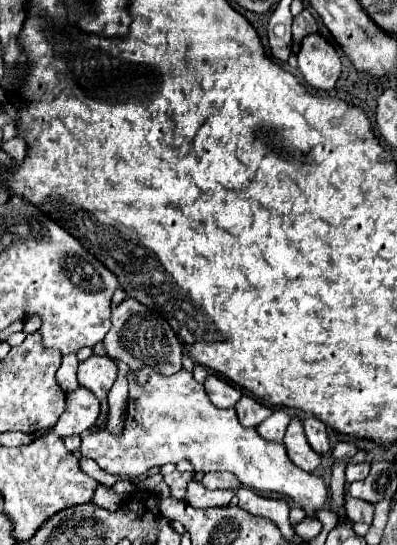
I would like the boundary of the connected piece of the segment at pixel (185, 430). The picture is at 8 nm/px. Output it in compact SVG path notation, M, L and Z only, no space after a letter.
M181 369L167 377L153 371L145 385L139 385L135 381L135 373L129 371L127 381L129 405L123 433L119 437L109 431L81 433L81 455L97 461L97 465L107 473L127 473L139 477L153 467L187 459L195 471L231 471L243 487L283 493L291 501L299 503L307 517L315 517L315 511L327 503L329 493L323 479L297 469L297 465L287 459L283 443L267 443L253 427L241 427L235 409L217 409L209 401L203 385L197 383L189 371Z

